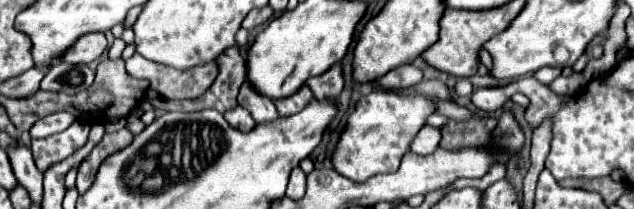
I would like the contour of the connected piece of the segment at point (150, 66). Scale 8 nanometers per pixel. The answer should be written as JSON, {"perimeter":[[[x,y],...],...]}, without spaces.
{"perimeter":[[[135,52],[127,60],[127,72],[133,78],[147,80],[149,88],[159,92],[161,98],[185,100],[199,98],[203,92],[207,92],[219,74],[219,66],[215,62],[209,62],[191,70],[173,70],[171,66],[151,62]]]}

